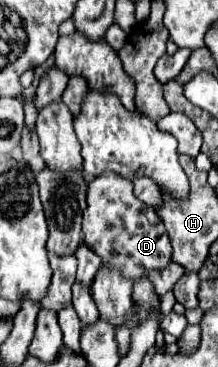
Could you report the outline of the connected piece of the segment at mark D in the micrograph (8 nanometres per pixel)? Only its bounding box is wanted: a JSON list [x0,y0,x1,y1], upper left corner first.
[82,172,172,280]

